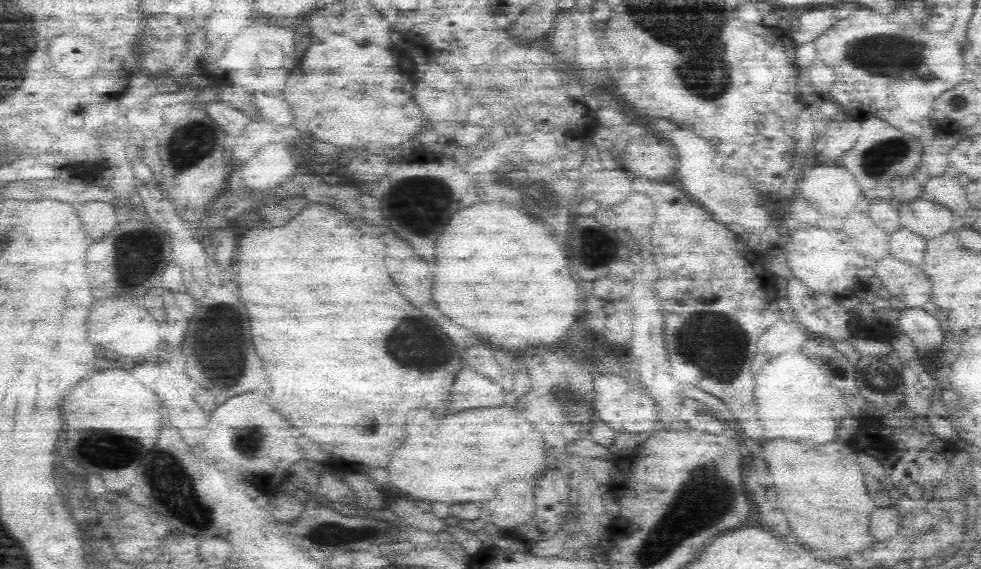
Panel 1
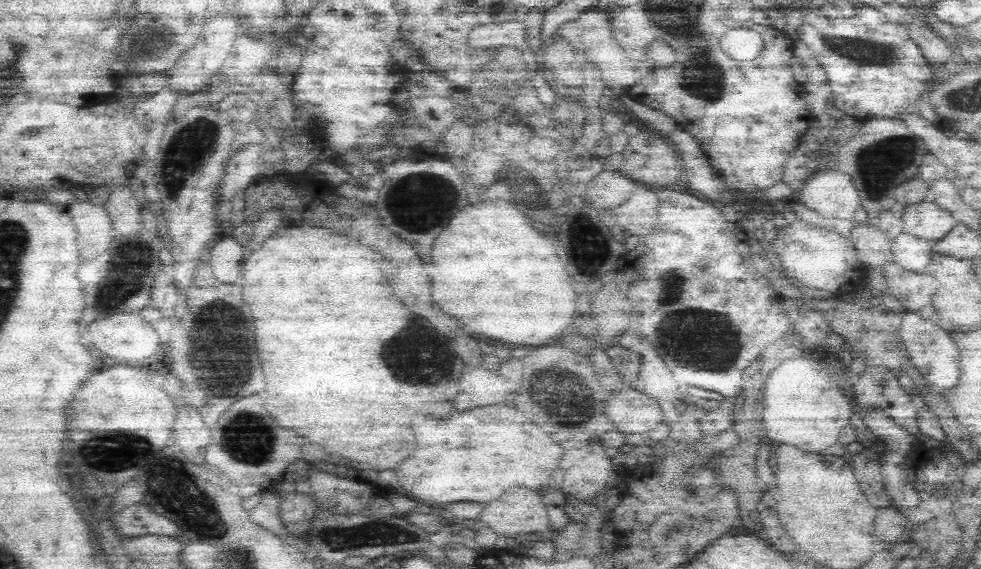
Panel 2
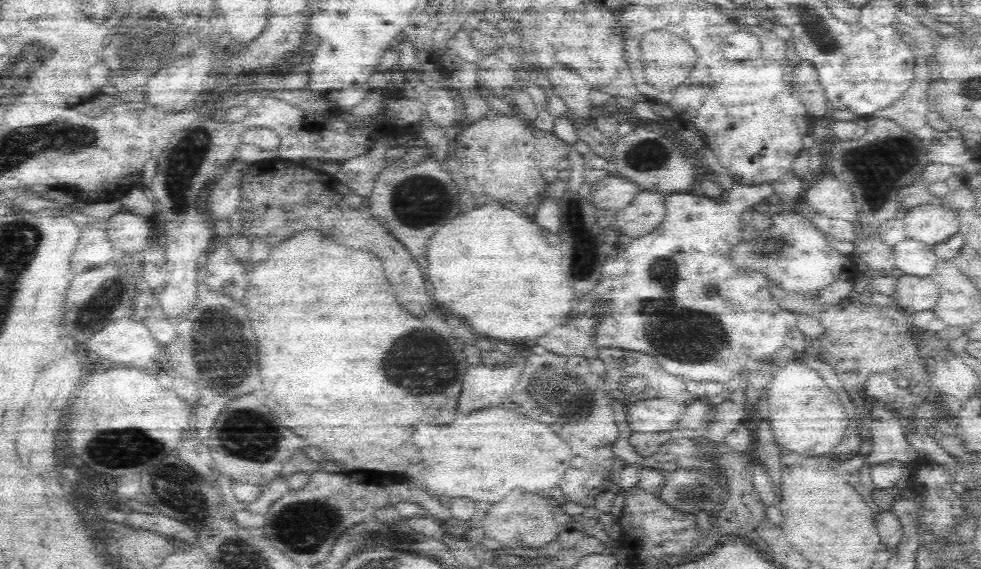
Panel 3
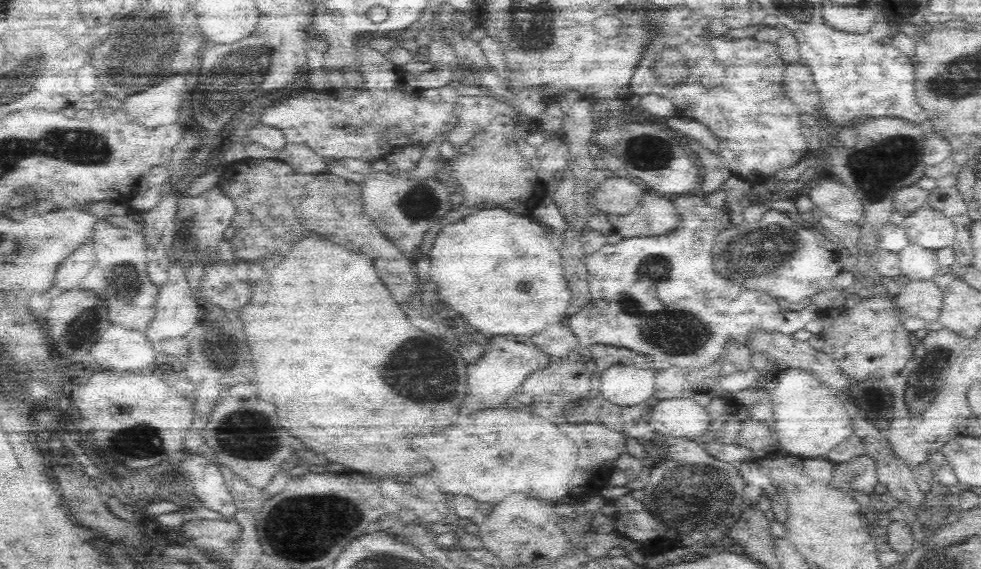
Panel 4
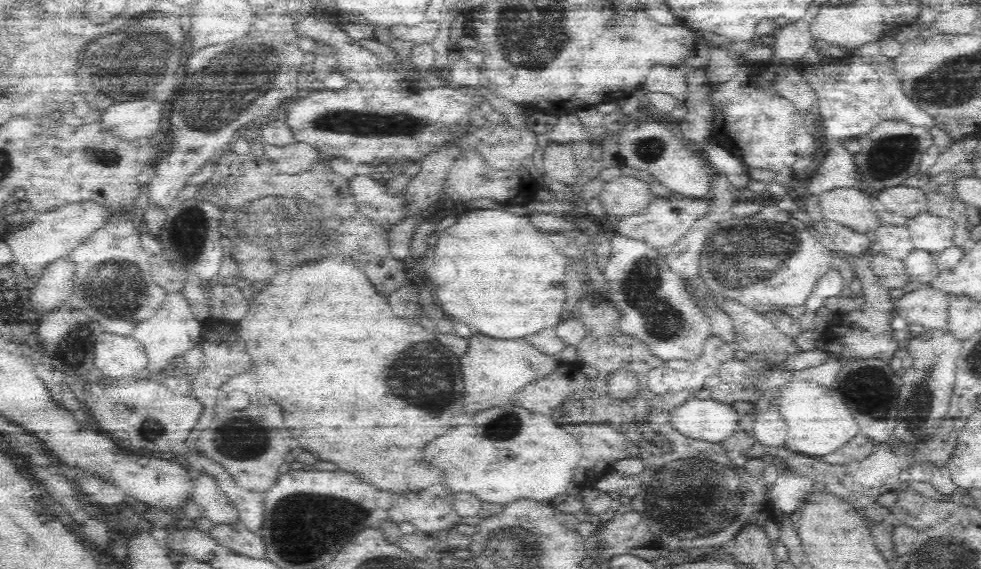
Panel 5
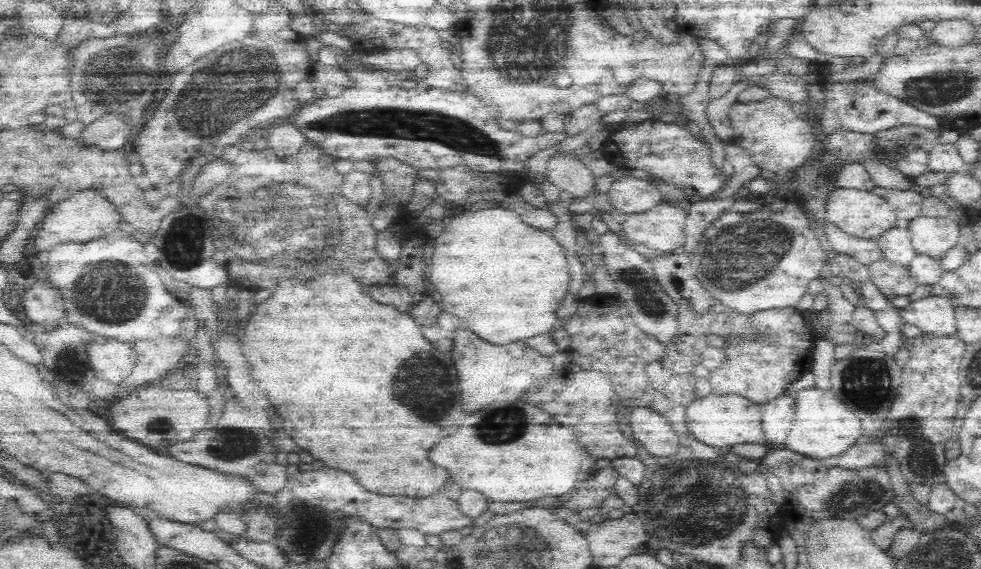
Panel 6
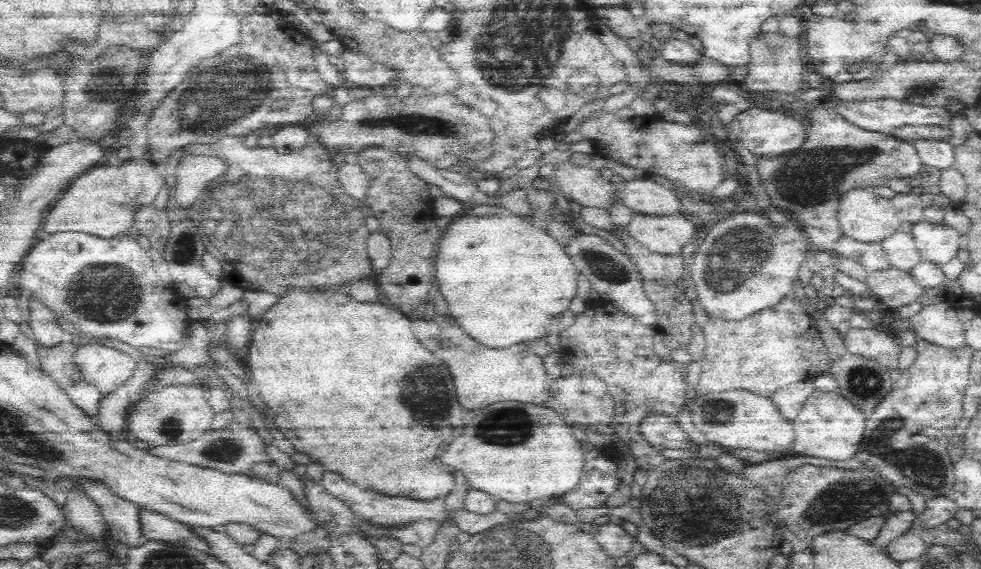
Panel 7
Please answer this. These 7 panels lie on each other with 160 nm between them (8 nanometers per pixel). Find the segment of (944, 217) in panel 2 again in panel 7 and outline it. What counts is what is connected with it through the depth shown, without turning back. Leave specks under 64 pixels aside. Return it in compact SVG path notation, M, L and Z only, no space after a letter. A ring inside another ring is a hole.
M920 220L913 223L911 233L922 261L941 266L958 254L960 235L952 226Z

